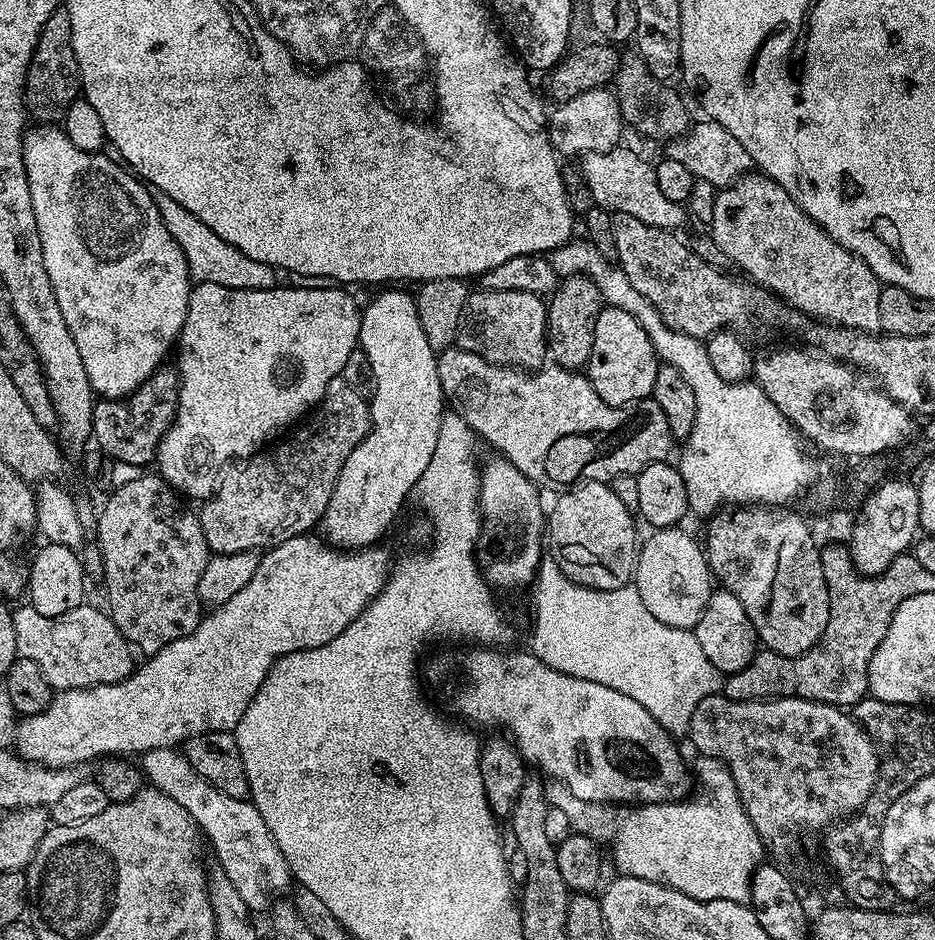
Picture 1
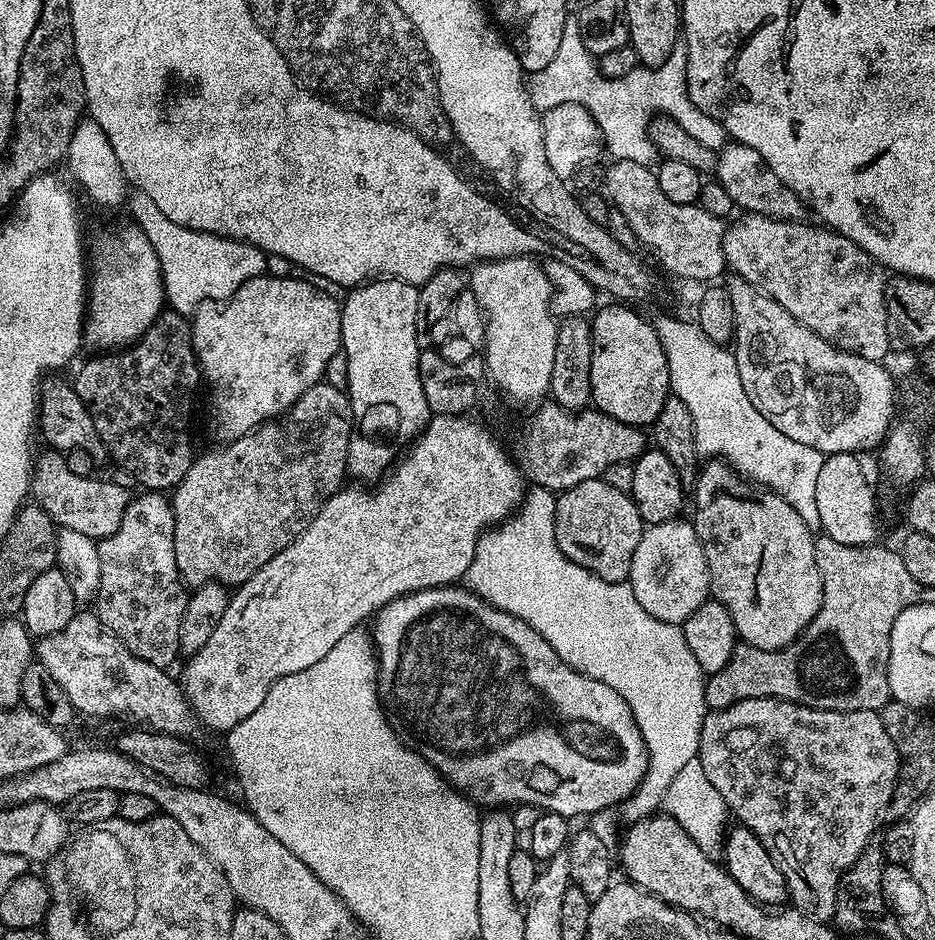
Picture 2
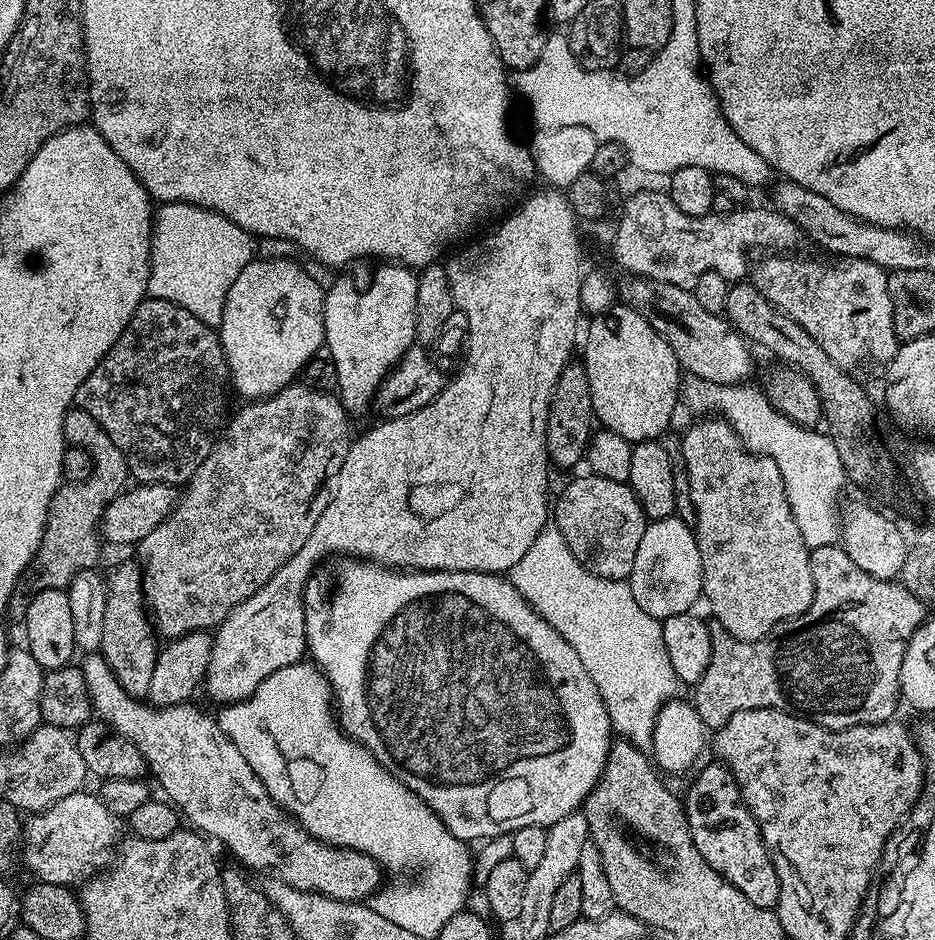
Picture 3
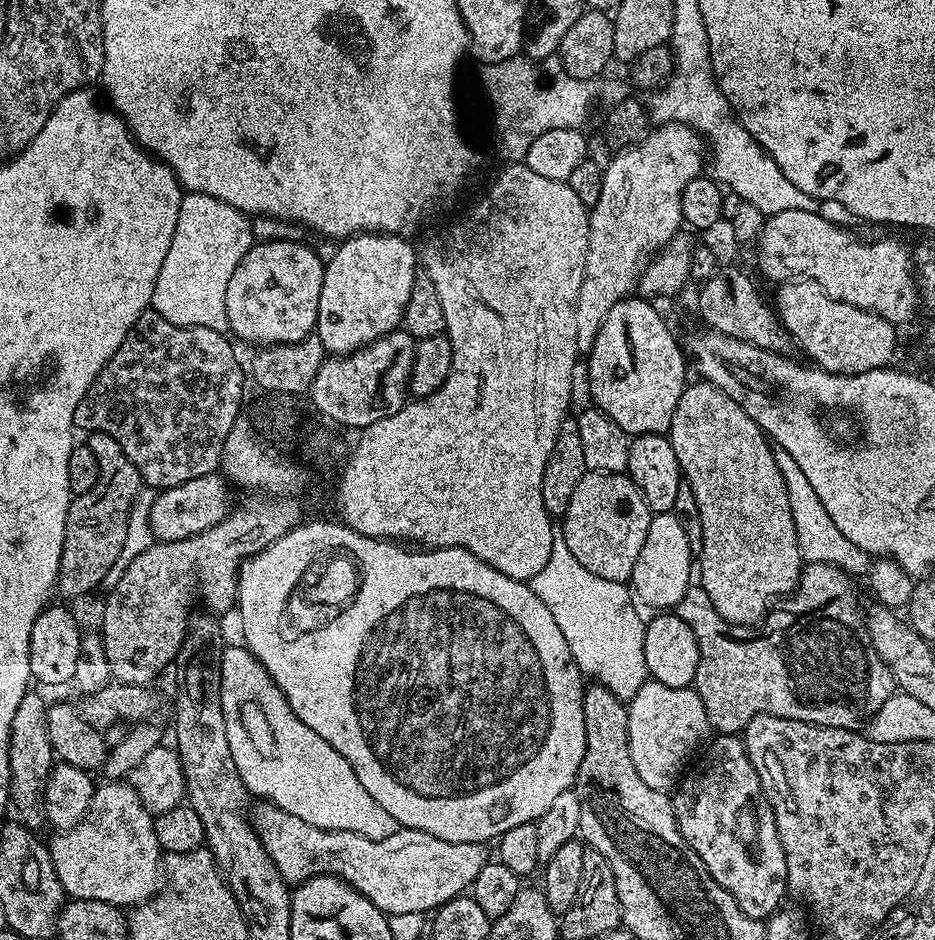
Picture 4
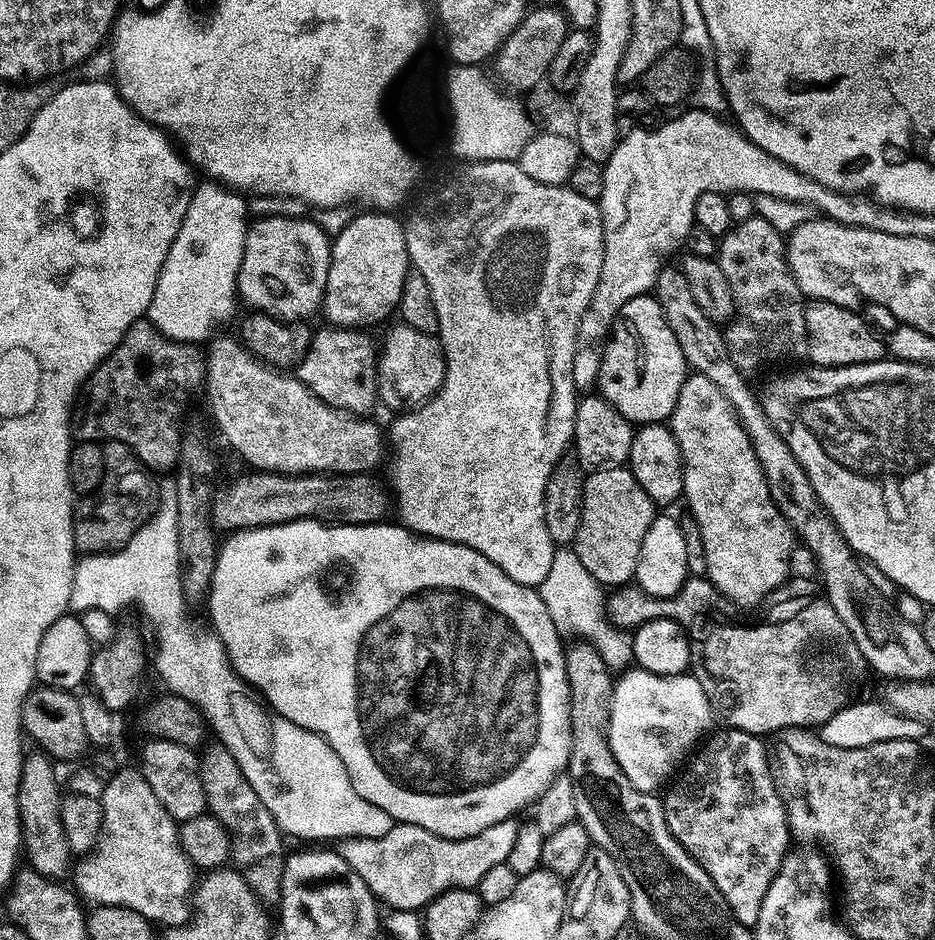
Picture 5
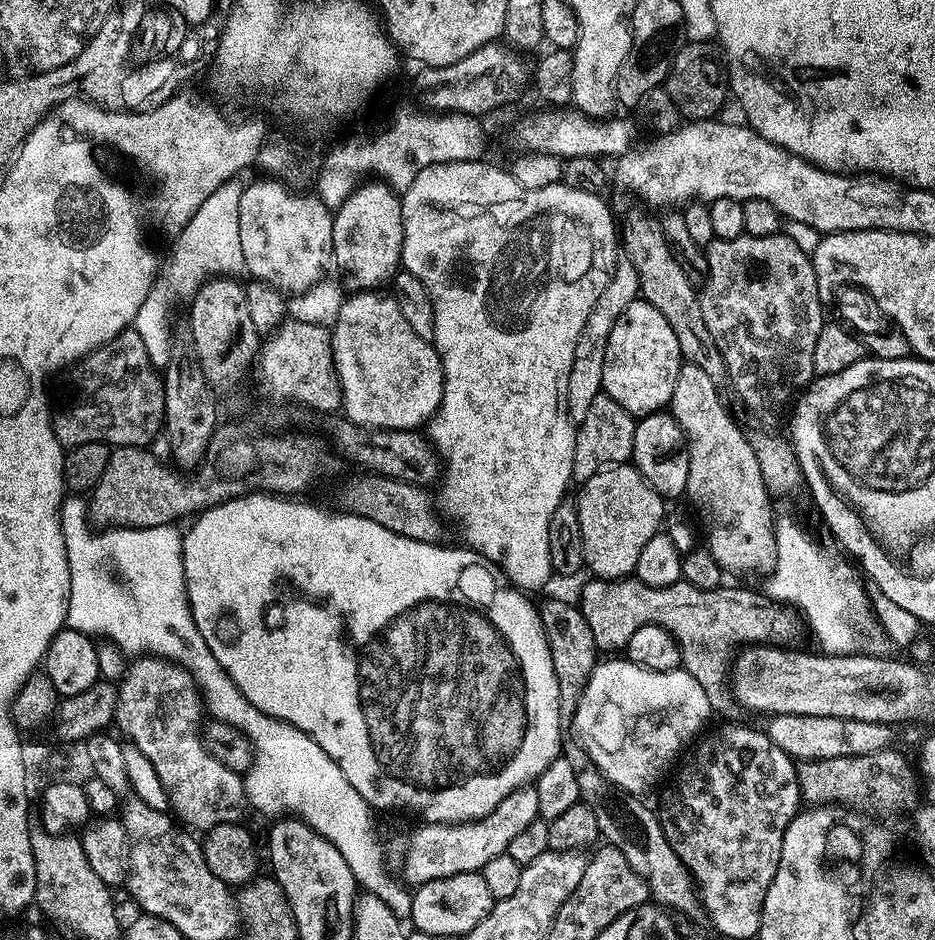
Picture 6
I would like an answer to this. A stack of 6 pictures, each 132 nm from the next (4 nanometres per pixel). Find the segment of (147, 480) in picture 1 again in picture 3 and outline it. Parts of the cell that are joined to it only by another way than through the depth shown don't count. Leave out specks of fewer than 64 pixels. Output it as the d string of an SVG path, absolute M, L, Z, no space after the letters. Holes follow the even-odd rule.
M122 564L106 578L107 600L105 625L102 626L102 642L99 649L104 660L112 668L119 684L136 699L147 697L151 675L157 661L159 645L144 599L143 577L139 565Z

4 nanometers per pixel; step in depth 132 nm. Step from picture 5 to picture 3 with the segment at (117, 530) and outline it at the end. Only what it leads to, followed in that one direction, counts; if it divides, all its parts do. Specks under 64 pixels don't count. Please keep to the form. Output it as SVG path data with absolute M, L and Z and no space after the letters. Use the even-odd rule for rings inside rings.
M71 407L62 422L65 441L73 448L85 448L90 454L93 462L93 470L90 478L79 482L64 482L54 494L54 498L48 507L46 526L42 534L42 542L34 554L28 569L21 574L12 597L8 599L7 615L13 616L16 622L23 621L28 601L36 593L42 590L67 589L78 573L85 570L92 570L97 567L100 560L100 544L102 545L102 533L100 530L100 519L104 517L104 511L108 503L125 491L130 480L128 463L110 442L110 434L86 414L86 410L78 407Z

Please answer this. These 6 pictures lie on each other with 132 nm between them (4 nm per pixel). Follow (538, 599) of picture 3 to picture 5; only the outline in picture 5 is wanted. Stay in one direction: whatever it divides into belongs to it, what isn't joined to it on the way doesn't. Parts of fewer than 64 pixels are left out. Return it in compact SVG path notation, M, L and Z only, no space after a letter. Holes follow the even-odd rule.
M560 546L553 551L550 570L546 578L542 578L538 591L560 633L574 632L578 635L575 637L581 641L593 644L610 670L624 670L633 663L631 635L627 631L613 628L609 623L606 617L605 589L592 577L590 570L582 566L578 554L571 547Z

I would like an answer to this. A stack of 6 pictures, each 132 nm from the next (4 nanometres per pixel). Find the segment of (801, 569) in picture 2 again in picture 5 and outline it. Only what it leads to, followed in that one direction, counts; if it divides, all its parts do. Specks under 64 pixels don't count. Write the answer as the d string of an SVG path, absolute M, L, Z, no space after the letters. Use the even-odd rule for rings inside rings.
M685 376L670 417L670 427L674 438L680 443L684 463L683 499L688 500L691 519L695 520L702 534L702 546L706 550L706 578L727 600L741 606L758 606L775 588L789 579L794 533L770 498L754 446L750 446L750 438L746 438L744 427L718 386L714 386L714 382L705 376Z

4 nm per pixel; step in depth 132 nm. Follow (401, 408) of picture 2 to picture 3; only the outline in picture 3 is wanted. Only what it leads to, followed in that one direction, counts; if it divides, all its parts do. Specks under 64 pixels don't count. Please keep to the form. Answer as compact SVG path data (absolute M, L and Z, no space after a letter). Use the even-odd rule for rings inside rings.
M384 262L372 276L372 281L359 292L348 280L336 280L327 285L324 293L324 343L327 355L337 370L335 387L338 399L349 414L364 412L376 399L380 383L408 348L417 343L416 299L418 298L418 276L413 269L395 262Z

